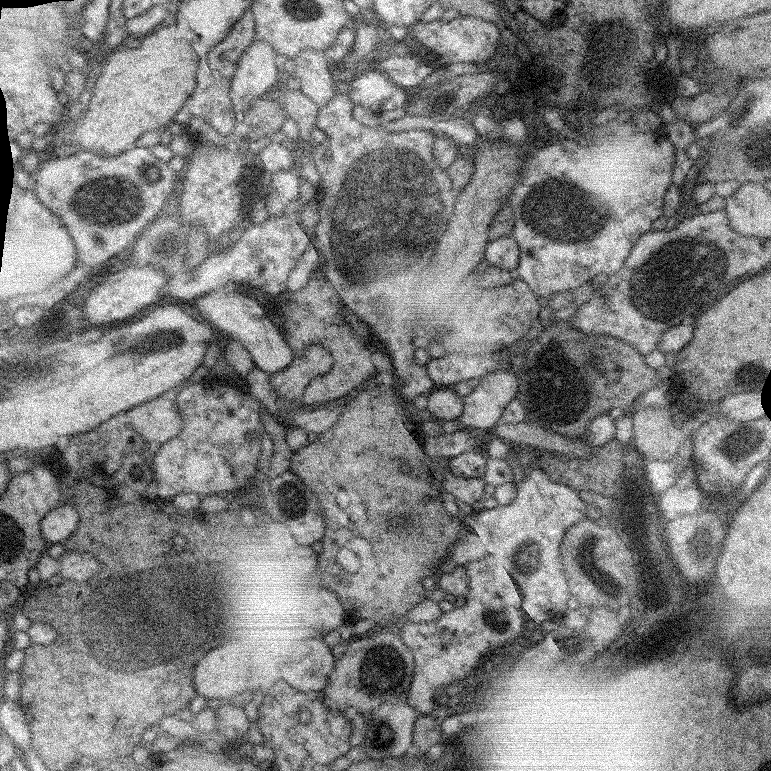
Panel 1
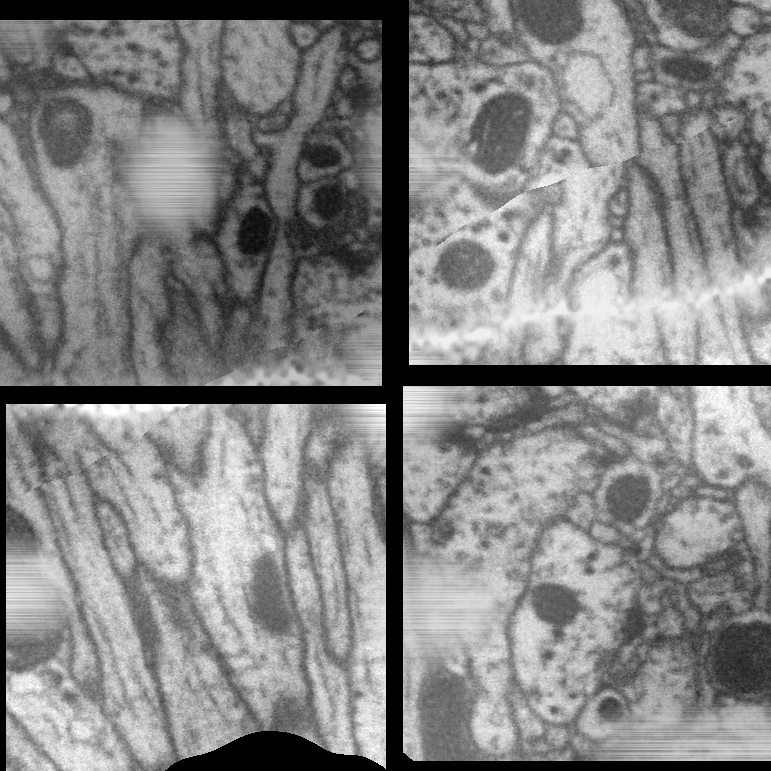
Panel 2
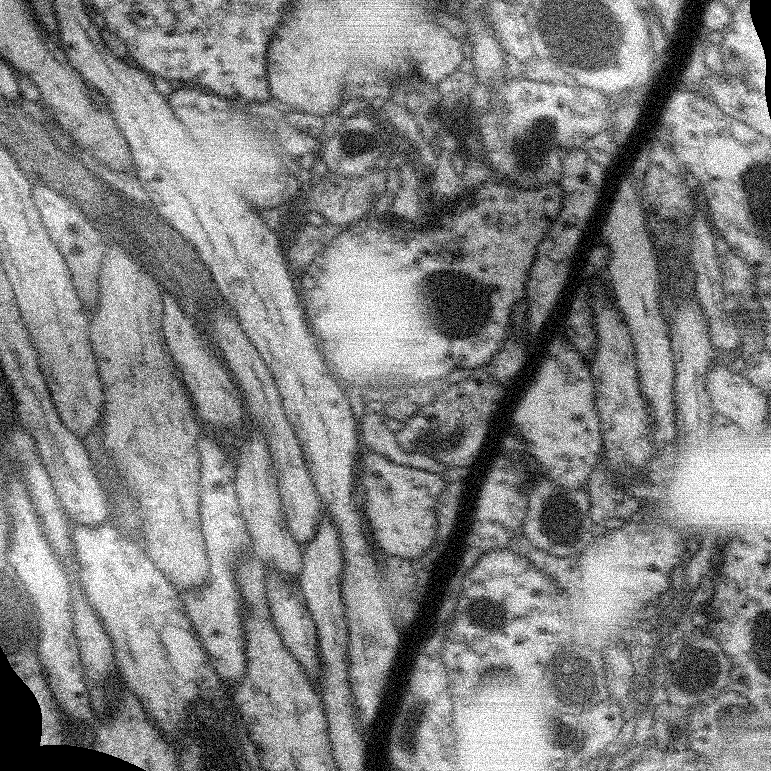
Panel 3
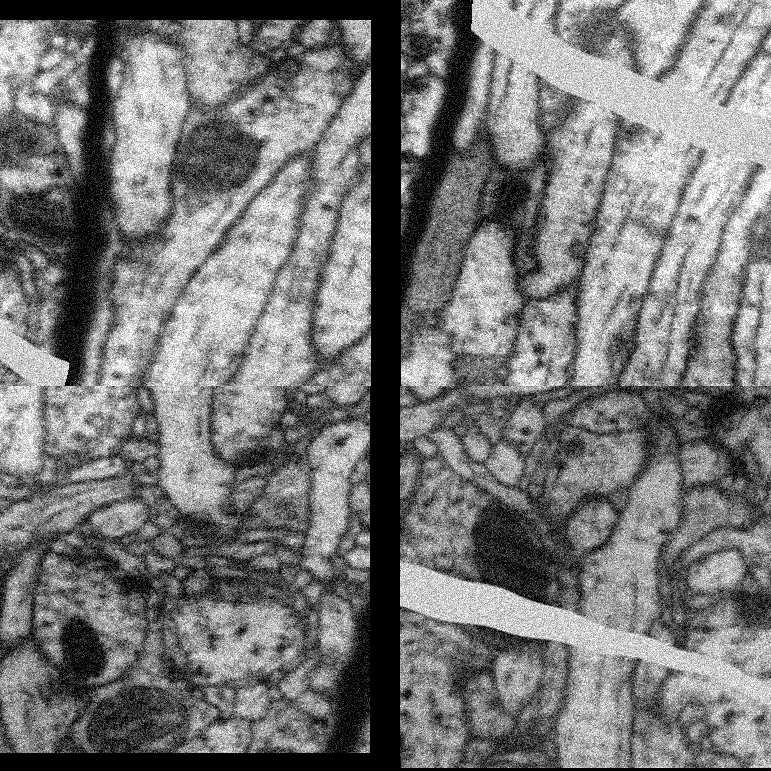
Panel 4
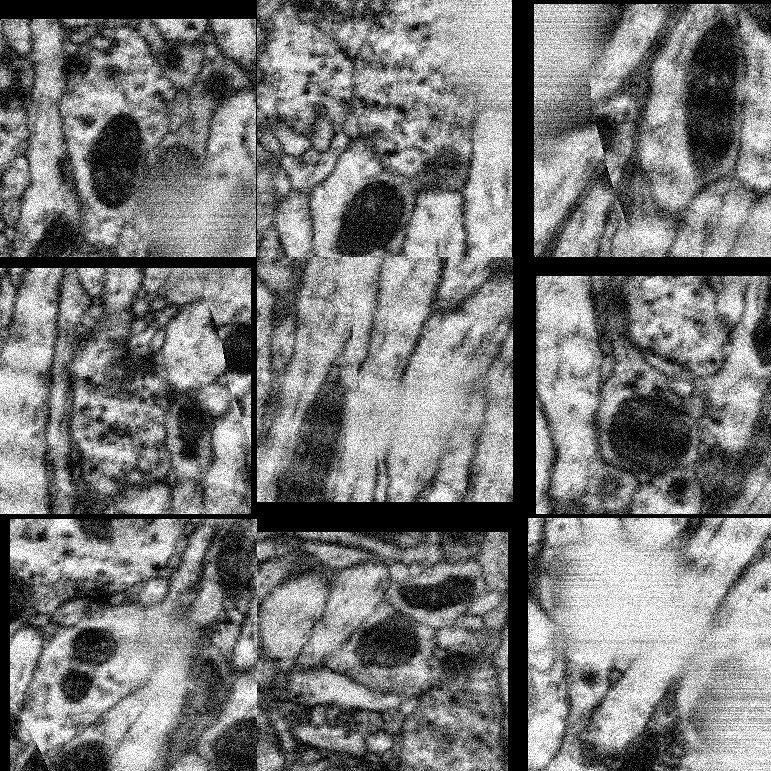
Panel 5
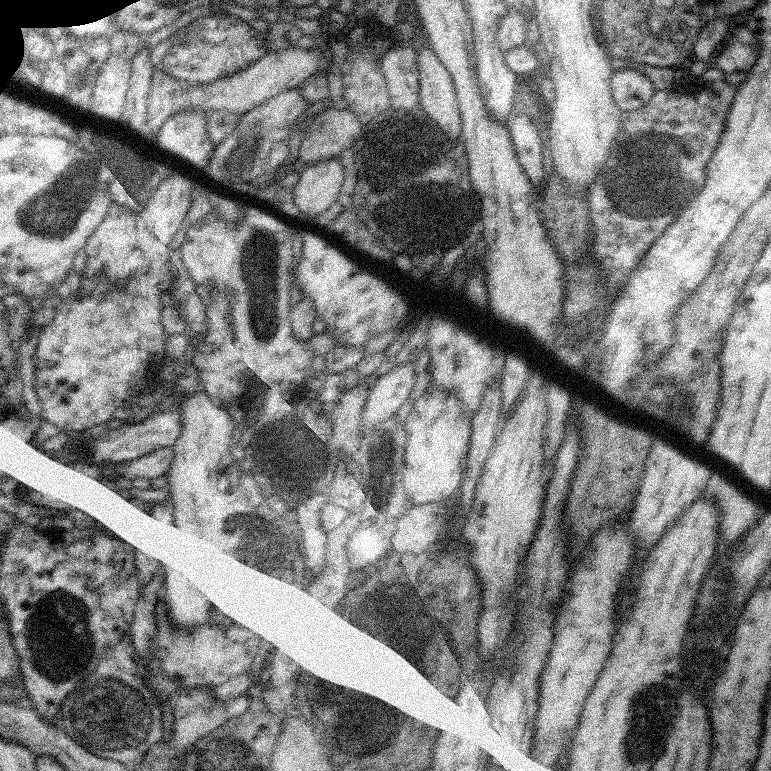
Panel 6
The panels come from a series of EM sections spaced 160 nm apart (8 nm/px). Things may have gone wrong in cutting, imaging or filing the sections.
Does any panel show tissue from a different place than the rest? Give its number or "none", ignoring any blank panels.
1

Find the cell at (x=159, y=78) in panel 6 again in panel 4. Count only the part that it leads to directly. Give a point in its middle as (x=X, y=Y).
(x=588, y=464)

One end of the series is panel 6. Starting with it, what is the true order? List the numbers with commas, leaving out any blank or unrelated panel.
6, 4, 2, 3, 5

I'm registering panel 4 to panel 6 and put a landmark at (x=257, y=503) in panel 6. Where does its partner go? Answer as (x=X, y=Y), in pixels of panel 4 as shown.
(x=263, y=549)

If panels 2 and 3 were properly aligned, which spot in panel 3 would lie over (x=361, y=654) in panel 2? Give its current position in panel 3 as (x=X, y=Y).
(x=356, y=654)

